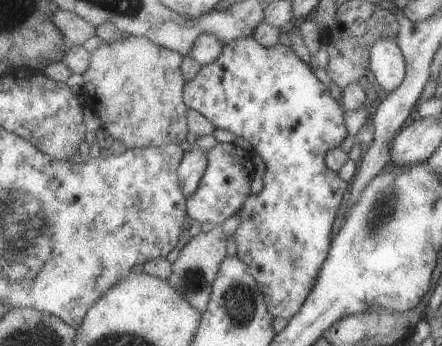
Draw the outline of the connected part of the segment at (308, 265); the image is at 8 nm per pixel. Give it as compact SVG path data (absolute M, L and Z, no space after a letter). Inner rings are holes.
M256 37L242 38L238 40L232 40L226 45L226 50L222 53L222 56L216 60L216 62L207 64L202 68L200 76L194 80L188 81L185 90L185 100L188 106L192 109L198 110L201 114L205 115L215 127L223 128L235 133L237 136L247 139L254 148L254 152L259 153L263 160L267 164L267 173L264 176L265 188L261 193L252 194L246 202L244 202L244 208L242 212L239 212L243 223L239 226L239 229L235 232L235 238L237 239L237 254L240 254L240 258L250 266L250 272L256 276L256 280L260 282L260 288L264 290L266 298L268 298L268 306L270 306L270 312L278 318L287 318L289 321L299 315L304 308L304 304L311 298L312 292L315 291L317 284L319 283L324 263L327 262L331 255L333 247L332 234L334 234L334 224L338 220L338 212L340 207L344 205L344 194L350 190L350 182L344 180L342 176L335 170L332 170L327 163L327 153L340 148L344 144L344 140L348 138L348 126L346 126L346 112L343 103L336 100L336 97L331 92L331 86L322 82L316 74L315 68L312 68L308 62L304 62L298 53L294 50L293 46L286 46L284 43L277 44L268 48L264 44L260 44Z

